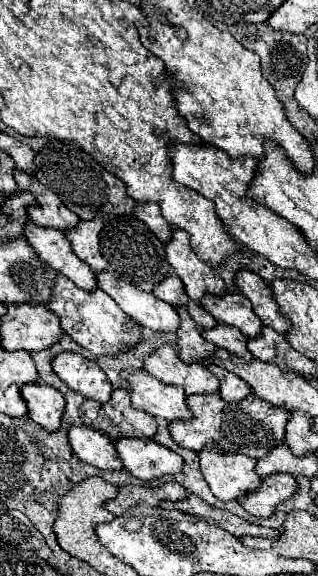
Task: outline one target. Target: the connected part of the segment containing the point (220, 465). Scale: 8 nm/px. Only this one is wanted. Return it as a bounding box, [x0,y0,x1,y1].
[198,444,262,502]

